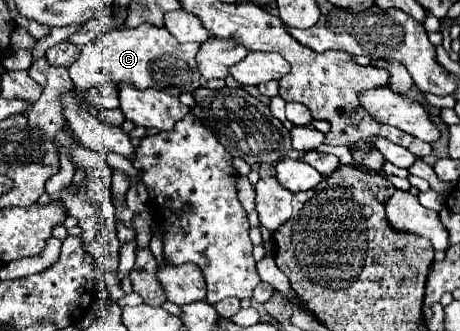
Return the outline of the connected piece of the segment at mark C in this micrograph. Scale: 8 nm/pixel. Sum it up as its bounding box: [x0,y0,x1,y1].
[69,23,201,95]

